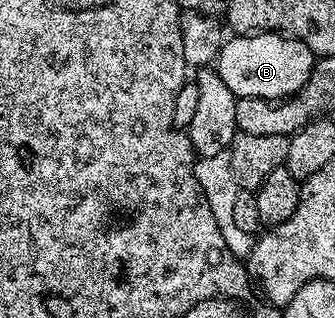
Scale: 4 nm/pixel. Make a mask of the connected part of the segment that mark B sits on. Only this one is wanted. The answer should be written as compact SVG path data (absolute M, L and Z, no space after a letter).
M254 32L233 36L222 45L217 53L215 69L217 74L231 88L237 99L255 96L267 100L289 98L303 84L307 84L307 76L311 76L311 68L315 55L307 44L297 38L290 38L276 32Z

